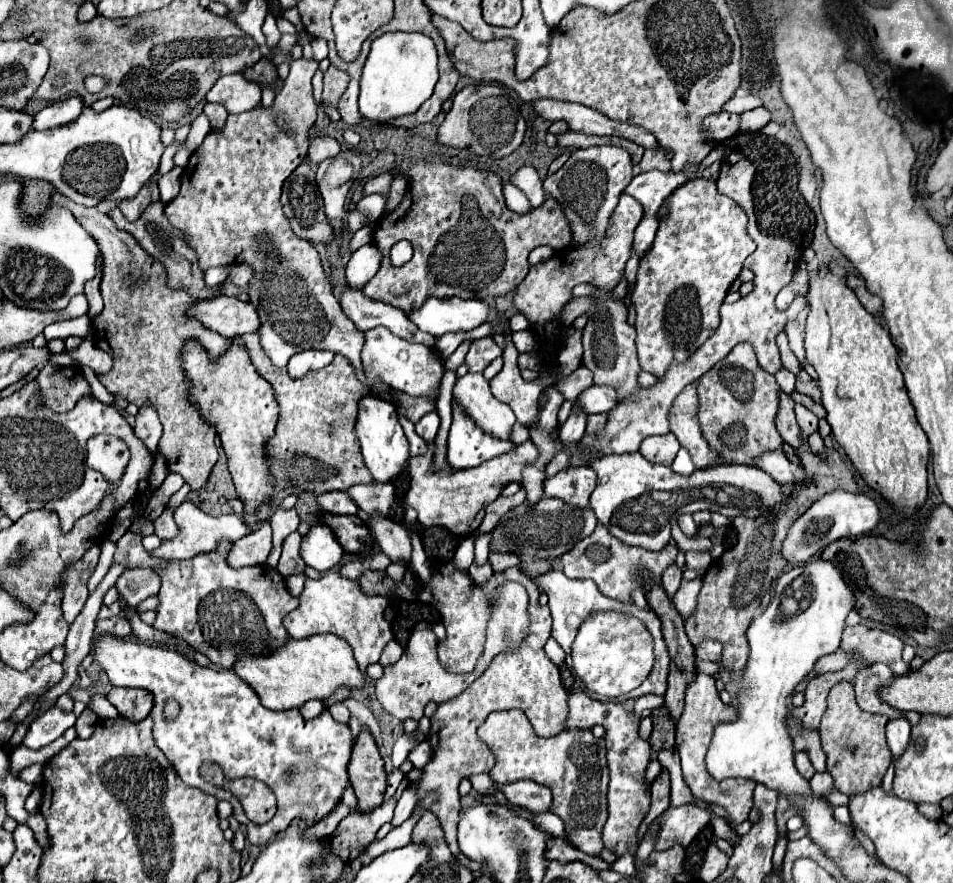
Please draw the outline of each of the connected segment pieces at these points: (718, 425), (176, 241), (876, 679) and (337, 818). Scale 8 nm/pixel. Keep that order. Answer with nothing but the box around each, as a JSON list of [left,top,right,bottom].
[[698,341,784,463],[108,201,210,299],[854,663,906,719],[306,801,349,839]]

